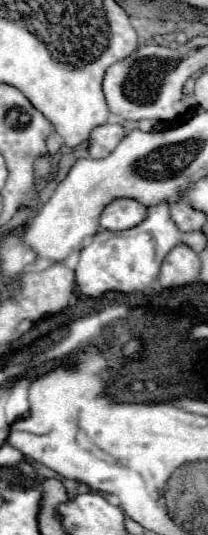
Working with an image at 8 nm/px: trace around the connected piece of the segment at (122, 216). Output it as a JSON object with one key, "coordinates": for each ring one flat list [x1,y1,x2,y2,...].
{"coordinates":[[115,199,101,213,101,227,109,231,123,231,139,225,147,215,147,207,133,199]]}

